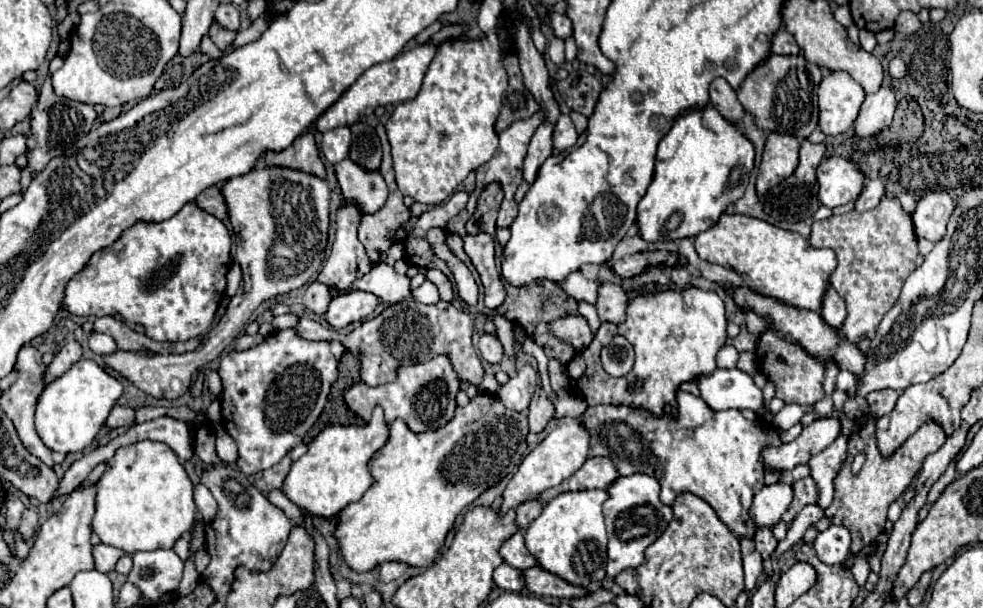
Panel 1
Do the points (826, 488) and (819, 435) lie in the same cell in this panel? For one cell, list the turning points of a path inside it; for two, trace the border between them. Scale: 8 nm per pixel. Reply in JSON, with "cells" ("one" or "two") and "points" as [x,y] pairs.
{"cells":"two","points":[[808,464],[808,461],[814,455],[817,455],[822,449],[833,443],[834,439],[841,434]]}

